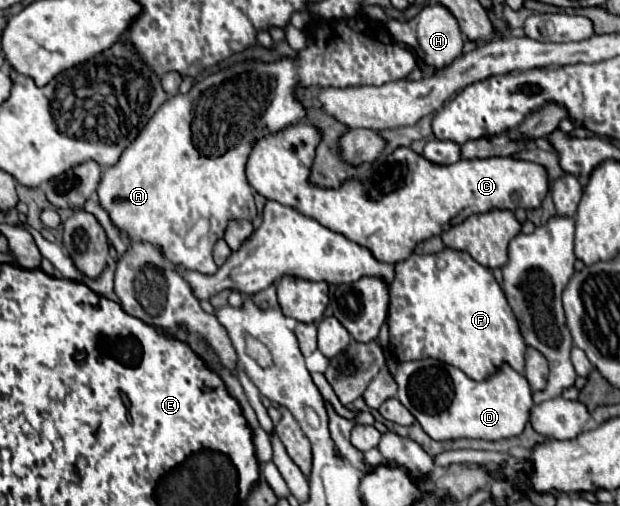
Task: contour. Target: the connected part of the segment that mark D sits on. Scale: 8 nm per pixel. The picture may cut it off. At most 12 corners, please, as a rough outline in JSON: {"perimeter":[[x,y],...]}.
{"perimeter":[[401,362],[399,402],[433,440],[519,436],[531,386]]}

